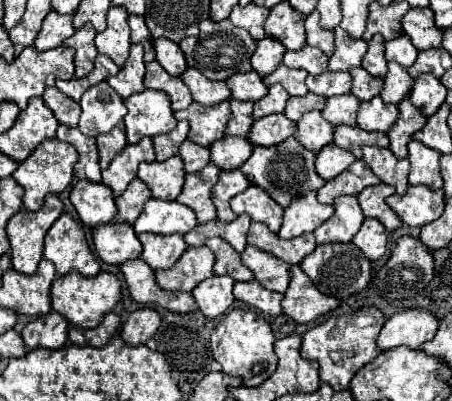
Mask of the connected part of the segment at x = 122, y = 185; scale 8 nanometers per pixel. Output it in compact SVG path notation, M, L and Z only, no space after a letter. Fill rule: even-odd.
M145 137L137 145L127 145L123 153L111 161L111 165L103 171L103 183L113 191L113 197L119 197L137 177L137 167L151 161L155 161L155 151L151 139Z

